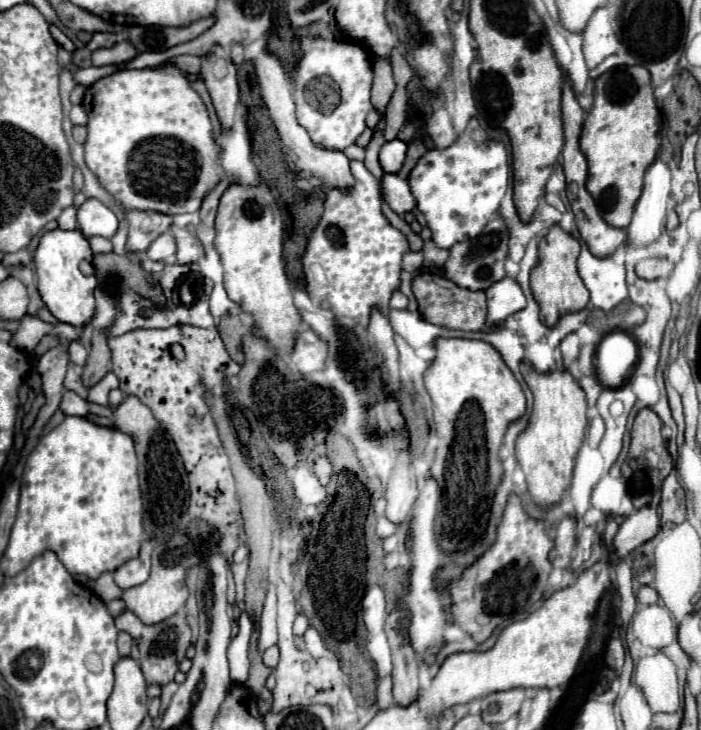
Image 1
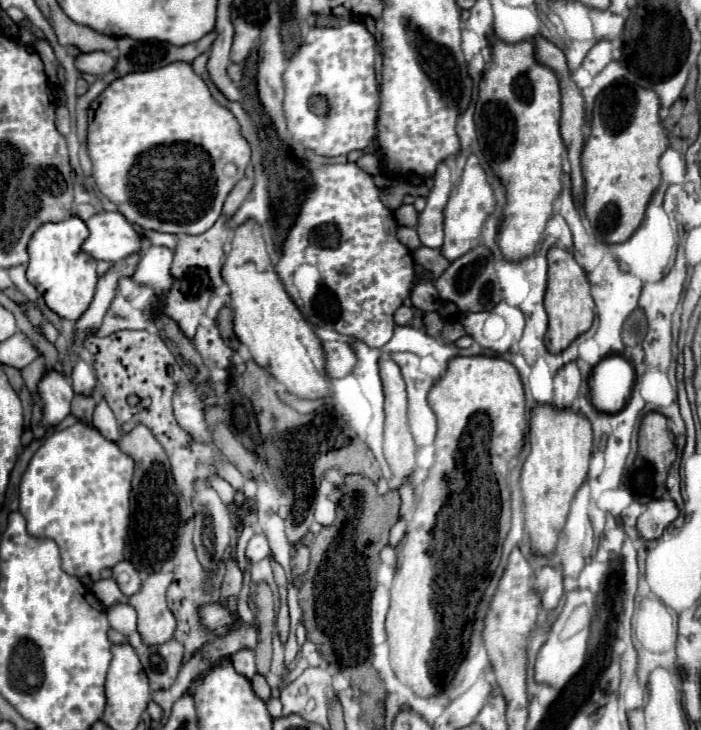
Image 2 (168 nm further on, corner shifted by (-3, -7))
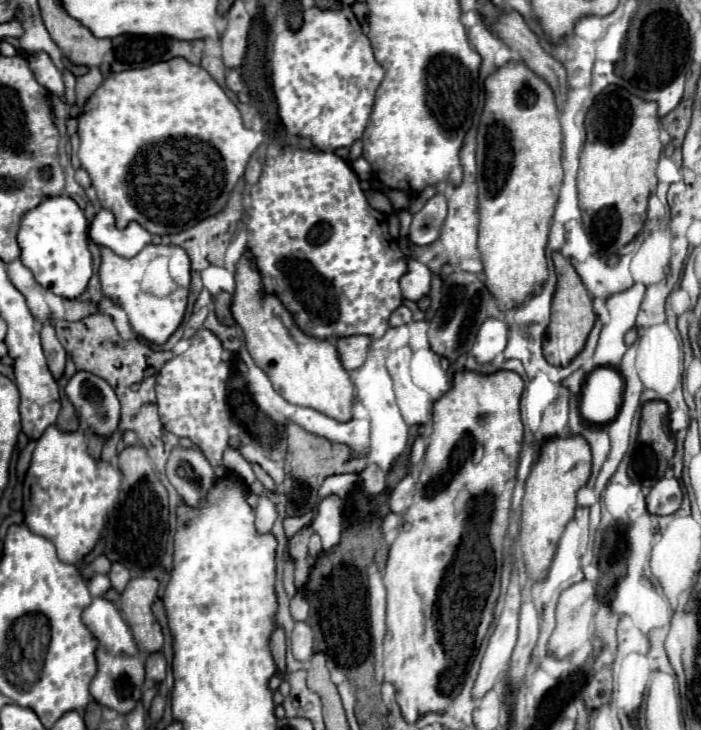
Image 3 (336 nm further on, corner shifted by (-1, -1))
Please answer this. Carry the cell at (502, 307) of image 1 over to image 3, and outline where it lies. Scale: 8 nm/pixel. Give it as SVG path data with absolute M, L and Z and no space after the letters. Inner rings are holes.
M500 317L486 319L478 329L472 355L480 363L488 363L506 349L506 343L508 343L508 323Z

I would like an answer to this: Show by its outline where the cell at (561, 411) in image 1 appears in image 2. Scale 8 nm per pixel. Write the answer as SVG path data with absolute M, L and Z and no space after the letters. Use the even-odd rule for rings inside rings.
M538 405L530 419L530 443L532 451L526 457L520 475L526 533L530 537L532 553L546 557L554 551L558 535L564 529L570 503L588 475L592 455L592 425L576 411L560 411L552 405Z

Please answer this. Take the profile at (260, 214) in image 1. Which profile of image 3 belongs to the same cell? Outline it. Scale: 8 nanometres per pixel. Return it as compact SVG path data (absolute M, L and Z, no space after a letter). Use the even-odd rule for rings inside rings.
M246 247L236 263L236 293L232 299L234 321L242 327L248 351L254 363L268 375L274 389L294 405L318 409L338 421L352 417L350 407L354 401L354 387L346 369L338 359L336 345L328 339L306 335L294 321L292 313L282 305L278 295L266 293L262 277Z

